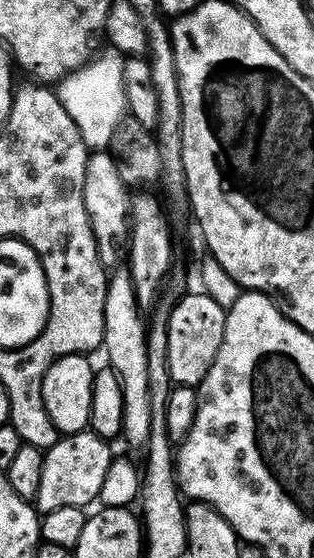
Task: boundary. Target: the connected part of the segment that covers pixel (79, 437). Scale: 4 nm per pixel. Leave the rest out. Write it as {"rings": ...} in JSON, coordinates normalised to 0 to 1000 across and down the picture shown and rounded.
{"rings":[[[287,771],[201,778],[137,812],[131,864],[105,898],[127,919],[182,914],[194,907],[264,910],[318,887],[338,844],[360,823],[344,790]]]}

